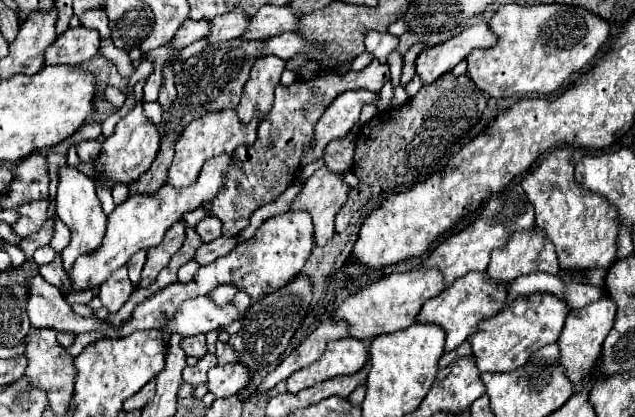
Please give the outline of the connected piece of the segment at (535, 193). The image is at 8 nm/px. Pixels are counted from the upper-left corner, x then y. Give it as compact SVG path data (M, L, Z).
M565 147L547 155L547 159L533 171L529 171L521 185L527 191L535 215L537 227L555 245L559 265L569 271L585 271L591 267L609 269L615 261L615 237L619 231L617 213L607 205L601 195L579 187L573 179L573 169L581 161L583 149Z

